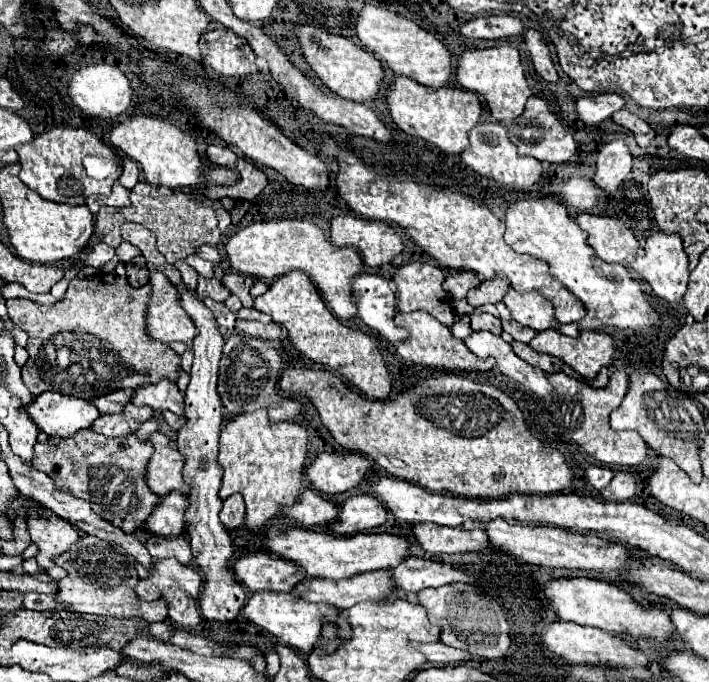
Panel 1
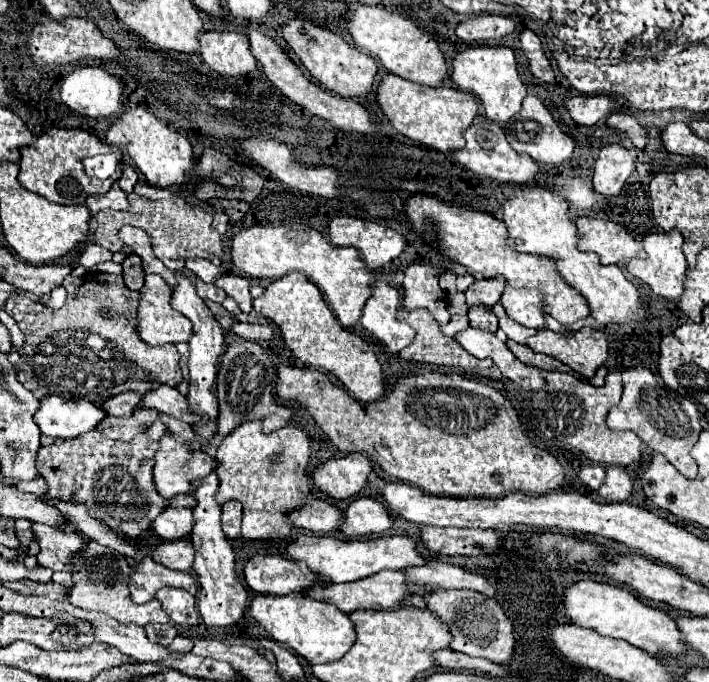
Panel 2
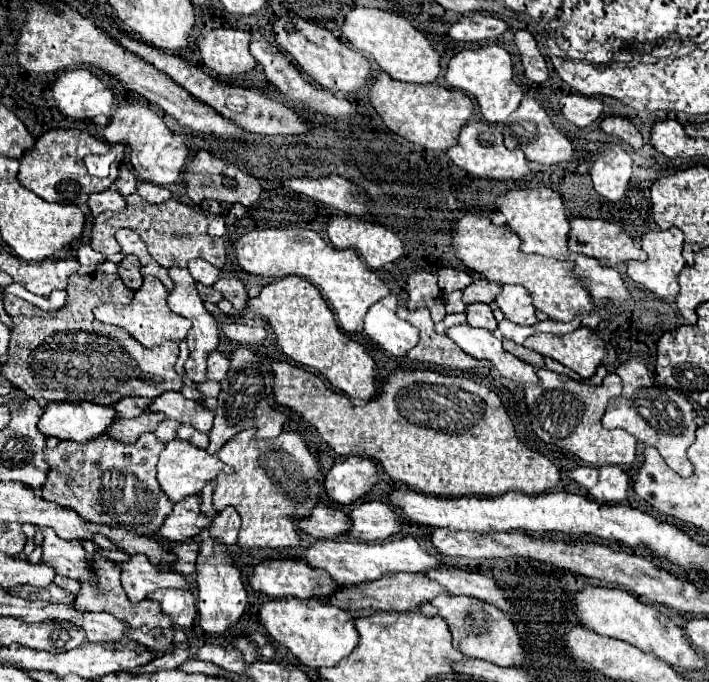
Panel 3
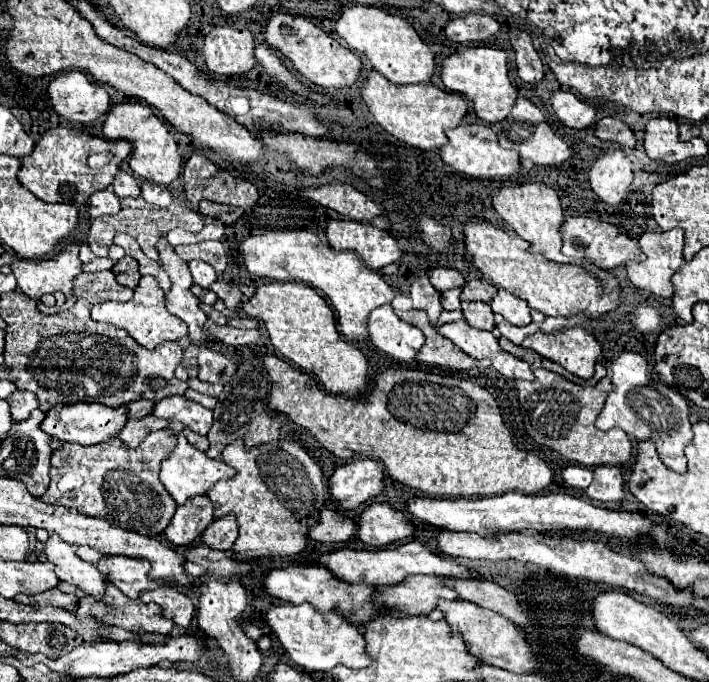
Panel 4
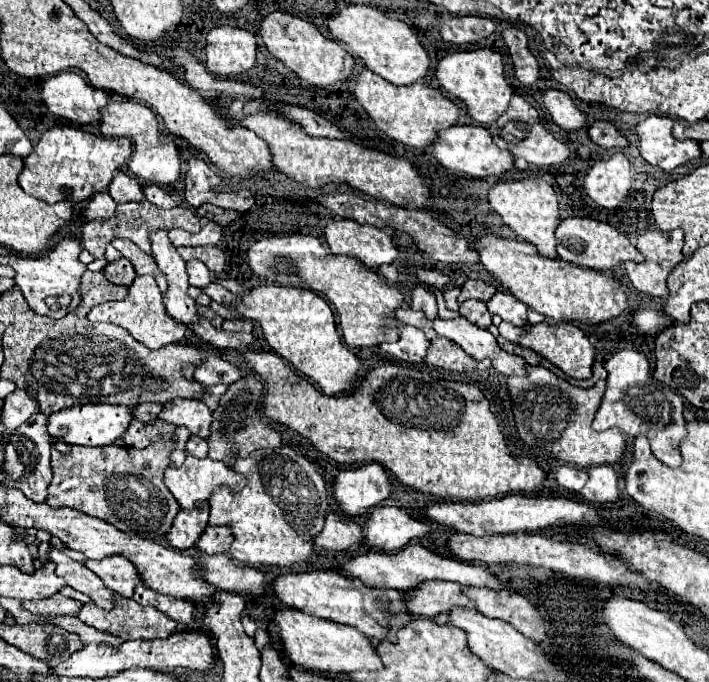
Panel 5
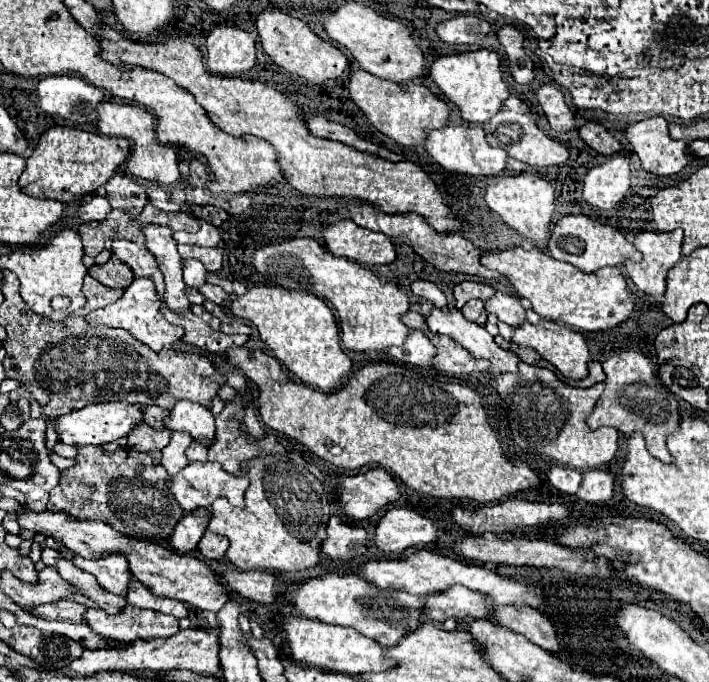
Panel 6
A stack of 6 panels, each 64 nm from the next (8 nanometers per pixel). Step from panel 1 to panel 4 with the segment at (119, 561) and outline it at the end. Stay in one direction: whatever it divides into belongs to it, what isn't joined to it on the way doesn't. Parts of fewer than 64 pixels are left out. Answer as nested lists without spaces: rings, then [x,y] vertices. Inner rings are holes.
[[[106,582],[104,602],[96,602],[92,596],[86,596],[86,598],[80,600],[76,616],[78,618],[96,618],[104,626],[120,626],[120,628],[124,628],[124,630],[128,630],[132,634],[146,634],[146,632],[150,632],[150,634],[164,634],[166,636],[174,628],[174,622],[162,616],[160,606],[156,606],[156,604],[144,604],[140,600],[132,602],[128,596],[120,594],[120,590],[114,584],[110,584],[110,582]]]

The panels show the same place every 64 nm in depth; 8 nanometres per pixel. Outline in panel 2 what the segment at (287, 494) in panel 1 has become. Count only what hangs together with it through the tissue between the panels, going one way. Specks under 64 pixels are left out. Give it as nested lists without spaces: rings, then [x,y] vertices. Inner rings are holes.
[[[246,422],[222,440],[216,452],[216,460],[220,464],[216,470],[218,480],[220,480],[216,502],[224,504],[230,500],[236,500],[242,504],[242,512],[244,512],[242,538],[244,540],[288,540],[292,536],[292,526],[286,516],[292,510],[302,508],[314,490],[312,478],[308,472],[310,444],[308,444],[306,434],[300,428],[290,428],[290,426],[284,426],[276,434],[264,434],[262,422]]]

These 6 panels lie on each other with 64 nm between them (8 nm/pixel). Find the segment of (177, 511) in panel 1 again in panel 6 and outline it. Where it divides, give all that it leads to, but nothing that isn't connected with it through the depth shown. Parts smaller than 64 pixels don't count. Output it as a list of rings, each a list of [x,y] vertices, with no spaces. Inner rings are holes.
[[[198,508],[198,510],[186,514],[182,518],[182,522],[176,524],[176,528],[170,536],[170,544],[174,546],[174,550],[180,554],[194,552],[198,546],[198,540],[206,532],[208,522],[210,522],[210,512],[206,508]]]

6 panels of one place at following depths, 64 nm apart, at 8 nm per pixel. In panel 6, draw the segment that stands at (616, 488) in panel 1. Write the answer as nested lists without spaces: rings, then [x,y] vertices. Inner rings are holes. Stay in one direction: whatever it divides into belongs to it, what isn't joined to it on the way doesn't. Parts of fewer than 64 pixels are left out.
[[[582,470],[582,484],[576,496],[584,502],[606,502],[614,494],[614,476],[604,470]]]

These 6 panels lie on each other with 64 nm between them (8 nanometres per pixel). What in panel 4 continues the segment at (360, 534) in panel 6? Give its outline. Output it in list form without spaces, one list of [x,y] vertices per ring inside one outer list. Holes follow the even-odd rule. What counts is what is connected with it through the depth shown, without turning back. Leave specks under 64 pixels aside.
[[[322,510],[320,522],[308,534],[314,542],[322,544],[342,544],[350,542],[356,536],[356,522],[340,512]]]

